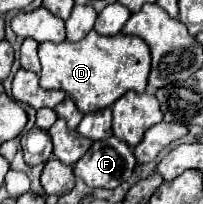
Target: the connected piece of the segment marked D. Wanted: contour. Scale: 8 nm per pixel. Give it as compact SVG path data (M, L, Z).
M91 30L79 42L63 40L59 44L51 44L51 42L41 44L39 60L43 66L41 88L65 90L75 100L77 108L83 114L111 106L119 96L123 96L129 90L143 92L151 68L149 46L141 38L127 34L103 36L95 30Z

